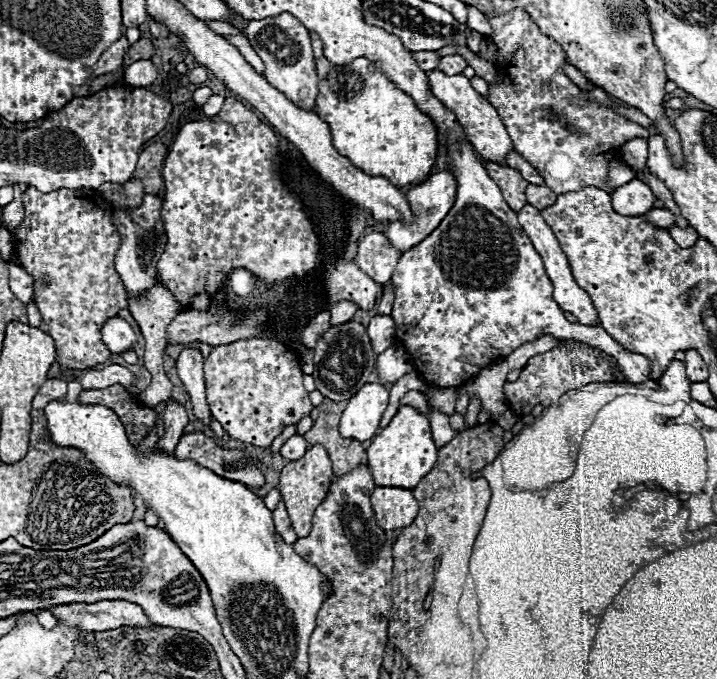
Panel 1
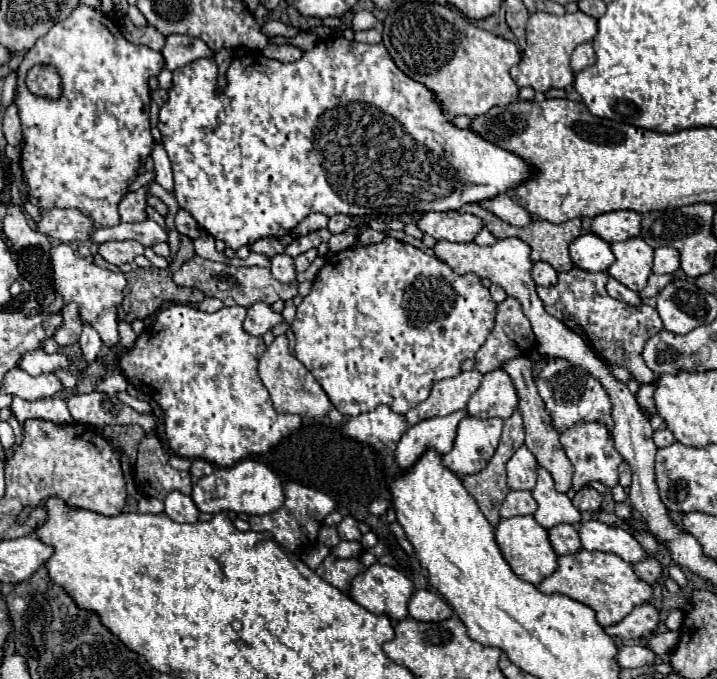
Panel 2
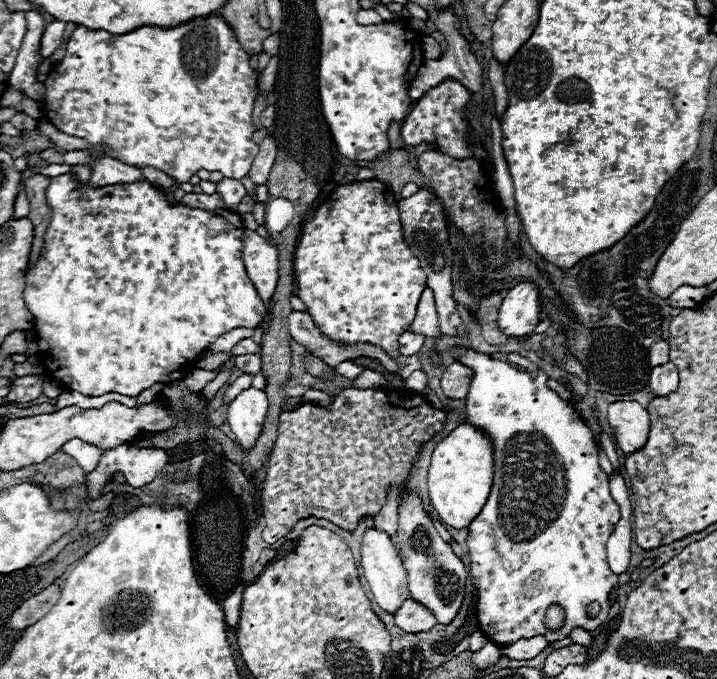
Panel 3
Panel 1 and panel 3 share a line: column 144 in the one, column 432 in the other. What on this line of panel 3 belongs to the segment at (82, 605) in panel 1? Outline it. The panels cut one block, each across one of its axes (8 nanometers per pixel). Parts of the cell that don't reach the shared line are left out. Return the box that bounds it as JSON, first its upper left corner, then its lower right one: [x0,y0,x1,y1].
[394,598,436,634]

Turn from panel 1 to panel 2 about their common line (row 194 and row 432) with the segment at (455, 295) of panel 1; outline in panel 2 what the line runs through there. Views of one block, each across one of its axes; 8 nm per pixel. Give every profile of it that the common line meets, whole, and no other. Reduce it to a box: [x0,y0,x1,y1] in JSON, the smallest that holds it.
[442,416,502,478]

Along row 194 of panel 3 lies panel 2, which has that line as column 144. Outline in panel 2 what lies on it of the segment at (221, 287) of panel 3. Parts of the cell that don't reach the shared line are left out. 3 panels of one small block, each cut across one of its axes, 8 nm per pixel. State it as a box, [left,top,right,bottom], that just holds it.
[18,4,164,228]

